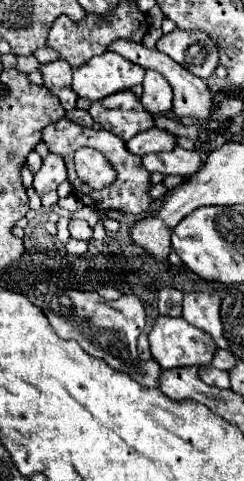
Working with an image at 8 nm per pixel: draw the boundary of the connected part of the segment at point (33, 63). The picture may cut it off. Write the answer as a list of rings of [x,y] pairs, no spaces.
[[[18,55],[16,57],[16,71],[22,71],[22,73],[30,73],[30,71],[34,71],[36,67],[38,67],[40,63],[32,57],[32,55]]]

